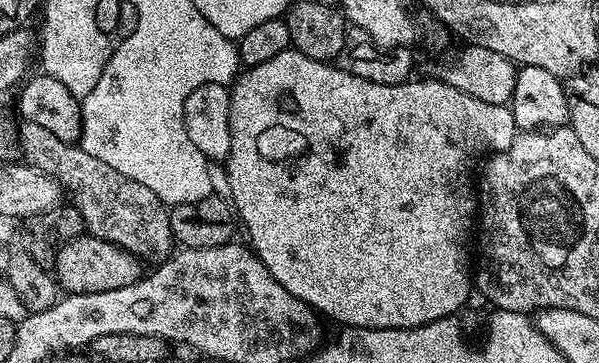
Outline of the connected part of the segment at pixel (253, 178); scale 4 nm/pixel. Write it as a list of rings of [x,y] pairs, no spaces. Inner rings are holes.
[[[290,49],[279,53],[275,57],[271,57],[267,61],[263,61],[263,65],[255,65],[248,69],[242,70],[238,74],[235,82],[232,84],[229,93],[229,128],[231,129],[231,149],[229,150],[229,158],[224,164],[225,175],[229,178],[228,198],[231,200],[232,206],[235,208],[236,218],[245,226],[245,231],[249,234],[248,242],[251,244],[252,250],[257,252],[257,256],[263,261],[263,265],[267,265],[267,269],[271,273],[271,277],[275,277],[275,281],[279,281],[279,285],[283,285],[283,289],[287,289],[287,293],[291,293],[291,297],[299,297],[299,301],[303,301],[307,306],[313,308],[318,316],[324,317],[326,320],[334,319],[335,322],[341,323],[342,328],[347,327],[421,327],[425,323],[431,321],[439,321],[448,315],[457,315],[460,307],[469,299],[469,287],[471,291],[471,267],[469,271],[469,234],[475,231],[475,216],[479,211],[479,199],[475,194],[475,175],[469,170],[473,166],[480,164],[482,160],[493,154],[495,151],[502,151],[511,146],[511,141],[515,141],[515,137],[519,134],[518,127],[515,123],[515,117],[512,116],[512,109],[509,105],[491,105],[487,101],[479,101],[475,97],[471,97],[467,93],[463,93],[459,89],[455,89],[451,85],[441,82],[436,77],[425,79],[422,83],[418,81],[410,81],[408,83],[400,83],[392,87],[391,85],[379,85],[371,81],[363,81],[363,77],[355,77],[350,71],[341,70],[340,66],[334,65],[329,61],[312,59],[307,57],[296,49]]]

